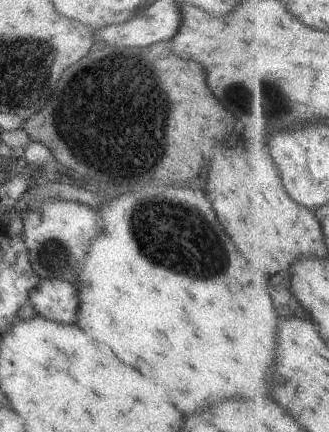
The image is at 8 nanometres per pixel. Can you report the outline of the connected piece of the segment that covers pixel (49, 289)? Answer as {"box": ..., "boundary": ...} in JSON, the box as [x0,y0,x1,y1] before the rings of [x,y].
{"box":[28,278,77,323],"boundary":[[[40,278],[39,283],[28,291],[28,301],[43,317],[61,323],[77,321],[77,291],[67,280]]]}

